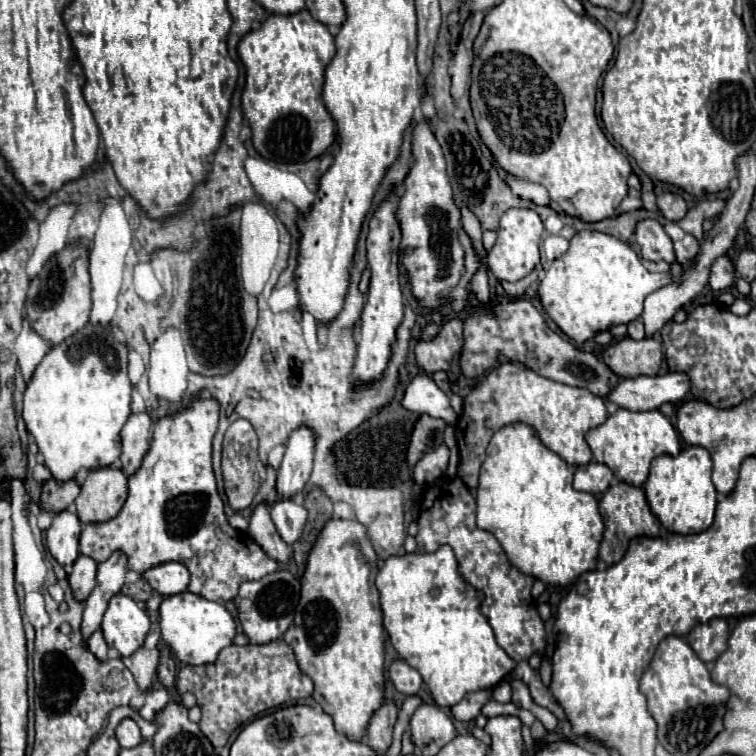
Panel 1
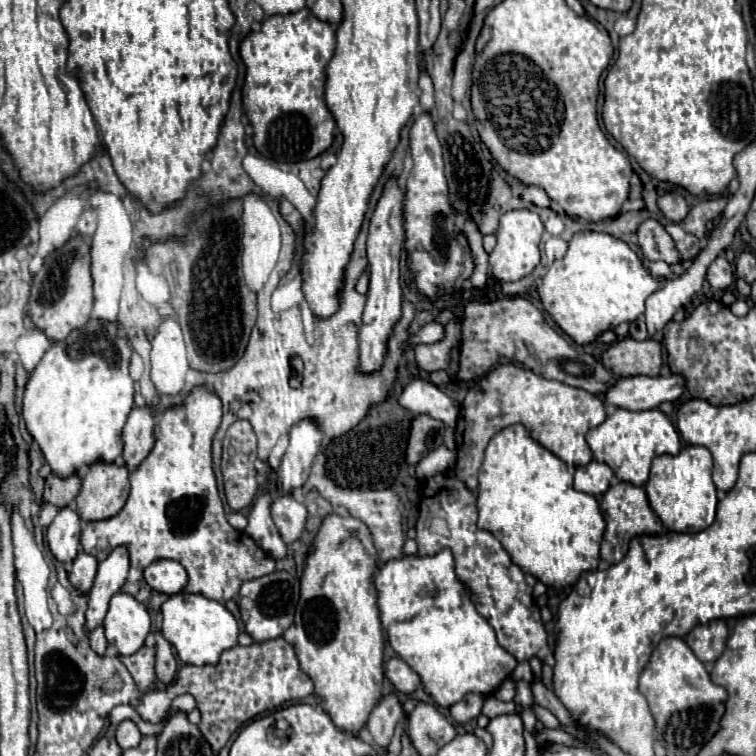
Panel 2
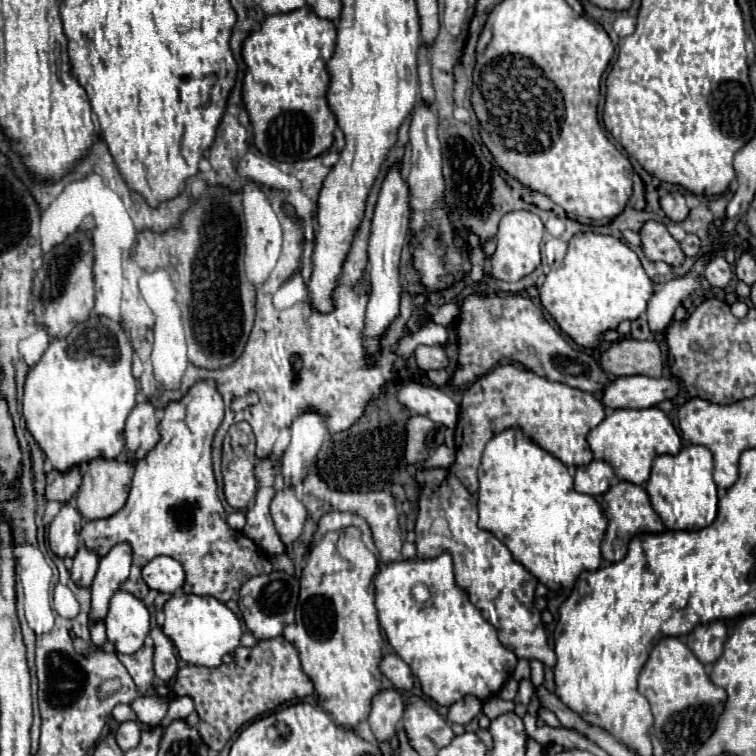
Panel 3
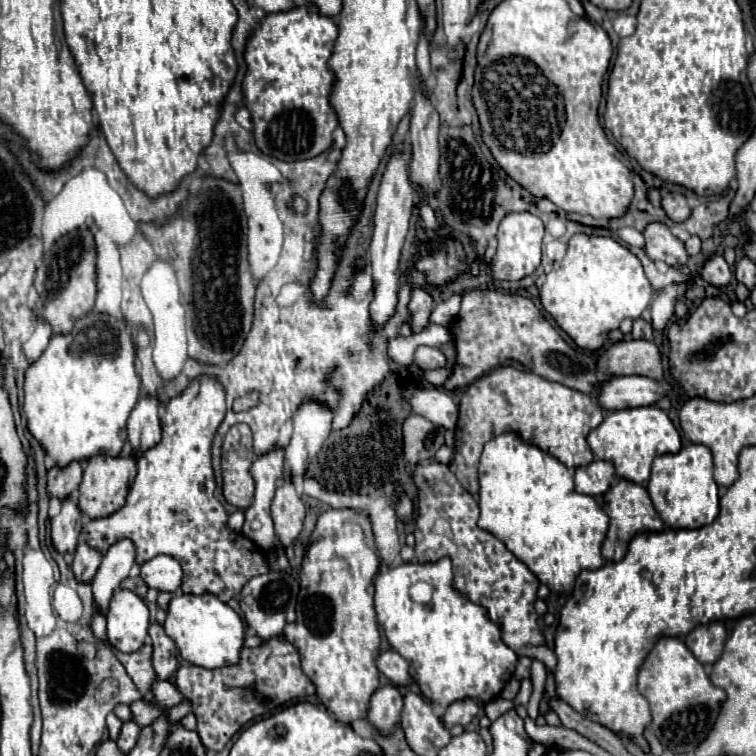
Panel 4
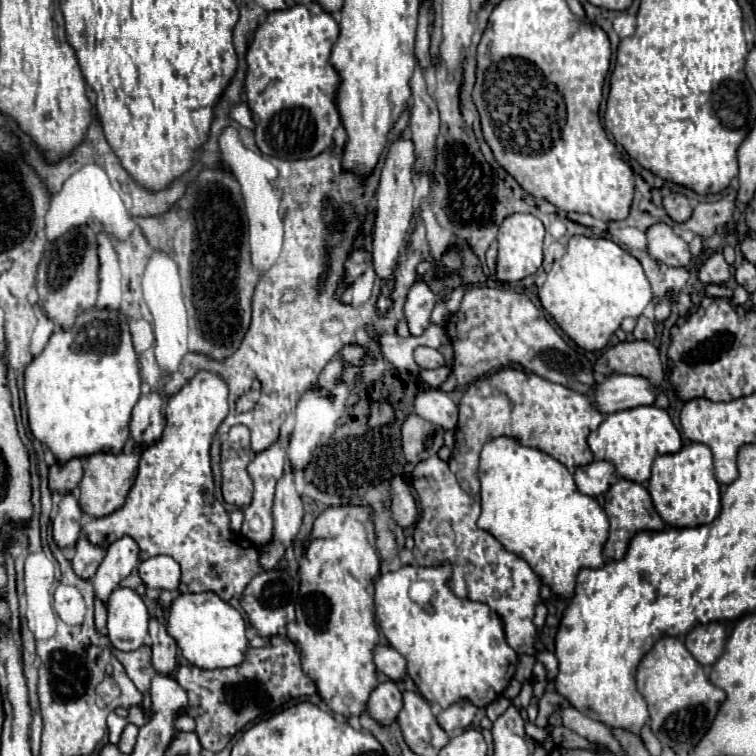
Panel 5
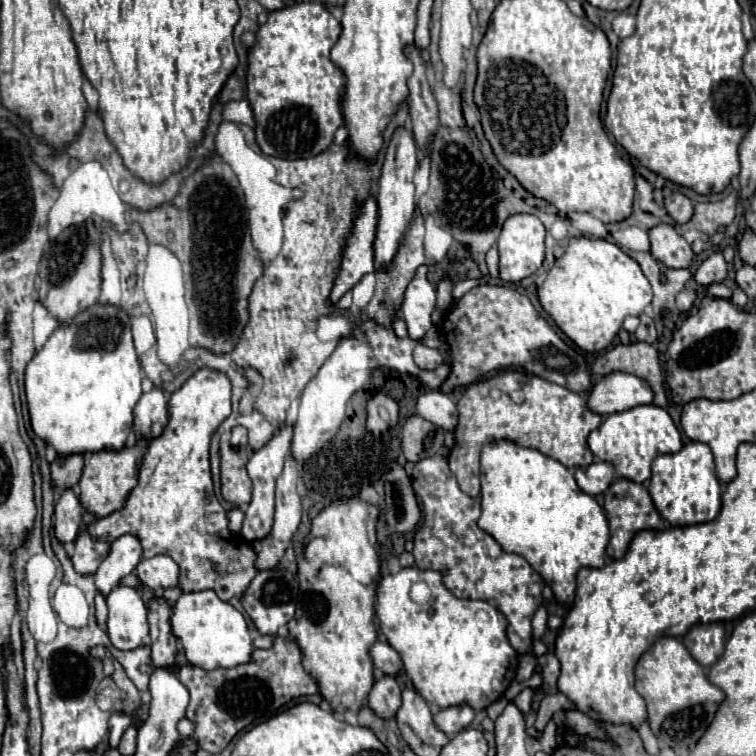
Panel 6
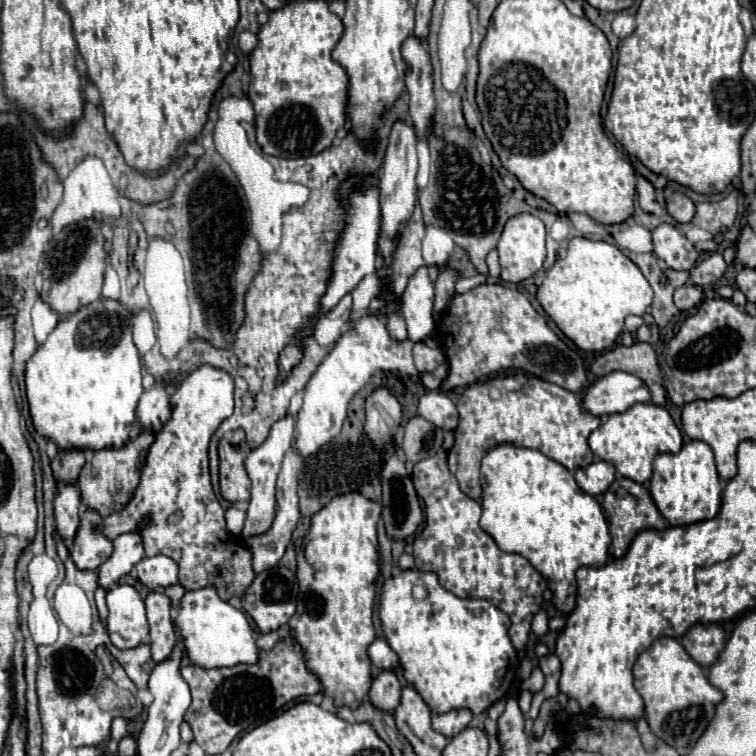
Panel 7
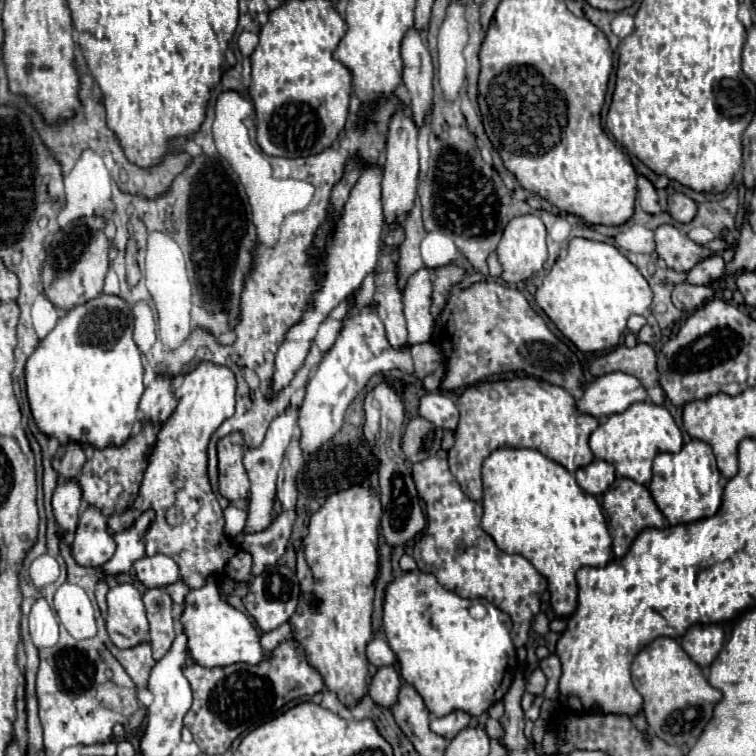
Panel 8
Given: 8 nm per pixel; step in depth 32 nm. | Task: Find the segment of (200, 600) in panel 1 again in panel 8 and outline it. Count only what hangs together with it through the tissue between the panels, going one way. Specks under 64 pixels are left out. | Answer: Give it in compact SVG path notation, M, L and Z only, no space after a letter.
M208 576L202 588L190 590L190 594L186 596L186 608L180 616L180 622L188 636L188 650L192 658L206 668L230 666L236 662L258 664L272 656L260 646L260 634L250 622L250 618L220 598L214 576Z

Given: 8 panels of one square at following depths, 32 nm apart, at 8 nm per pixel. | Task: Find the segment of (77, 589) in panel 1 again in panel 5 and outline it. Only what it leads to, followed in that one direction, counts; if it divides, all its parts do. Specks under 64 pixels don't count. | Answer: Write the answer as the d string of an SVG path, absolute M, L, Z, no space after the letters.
M84 536L76 542L76 554L72 558L72 568L80 578L92 578L104 556L106 556L106 546L92 544Z

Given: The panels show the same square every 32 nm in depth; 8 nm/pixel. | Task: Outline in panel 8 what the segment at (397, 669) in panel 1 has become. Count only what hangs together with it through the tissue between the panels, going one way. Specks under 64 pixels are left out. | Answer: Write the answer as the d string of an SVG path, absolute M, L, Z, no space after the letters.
M376 636L376 638L372 638L372 640L368 642L368 646L366 646L366 658L368 658L368 662L374 664L376 668L396 662L394 652L390 650L390 646L386 644L386 640L384 640L382 636Z

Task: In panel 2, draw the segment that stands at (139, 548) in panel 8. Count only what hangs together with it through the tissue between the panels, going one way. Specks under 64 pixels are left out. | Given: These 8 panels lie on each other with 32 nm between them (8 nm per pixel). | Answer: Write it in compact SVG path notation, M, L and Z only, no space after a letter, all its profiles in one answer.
M118 546L114 548L106 560L98 564L98 574L94 580L94 586L90 590L88 600L88 612L86 612L86 630L94 630L102 624L110 598L122 588L122 584L128 578L128 548Z

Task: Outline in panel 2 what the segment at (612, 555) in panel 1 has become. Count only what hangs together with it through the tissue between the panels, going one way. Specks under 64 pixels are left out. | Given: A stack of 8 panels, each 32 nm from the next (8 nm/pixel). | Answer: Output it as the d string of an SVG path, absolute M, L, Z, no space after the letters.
M618 482L618 484L610 486L608 492L602 498L600 508L602 508L606 524L608 524L606 532L604 532L602 546L600 546L600 556L608 564L616 564L624 558L624 554L628 550L628 544L634 536L660 534L662 532L660 518L652 512L652 508L648 504L648 496L646 496L644 488L640 488L640 486L634 486L634 484L628 484L628 482Z

